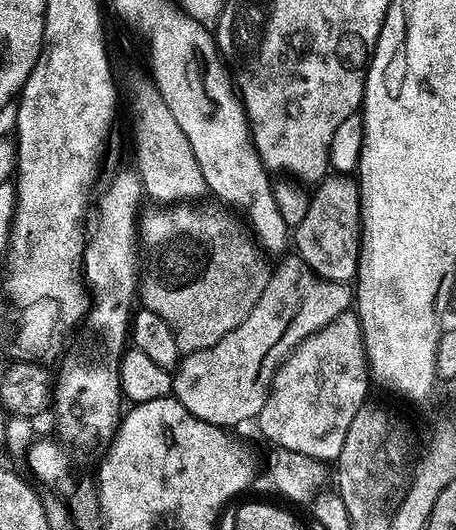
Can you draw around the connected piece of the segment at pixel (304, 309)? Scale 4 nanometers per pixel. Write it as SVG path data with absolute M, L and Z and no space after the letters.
M289 254L277 263L280 264L271 268L266 289L262 289L262 297L258 297L258 305L250 309L246 321L242 321L238 329L230 329L230 333L214 346L181 358L172 377L172 395L194 417L225 429L236 429L247 419L255 420L272 389L272 379L281 362L302 340L353 306L354 291L349 284L324 279L317 271L312 271L310 265L303 263L299 255Z

